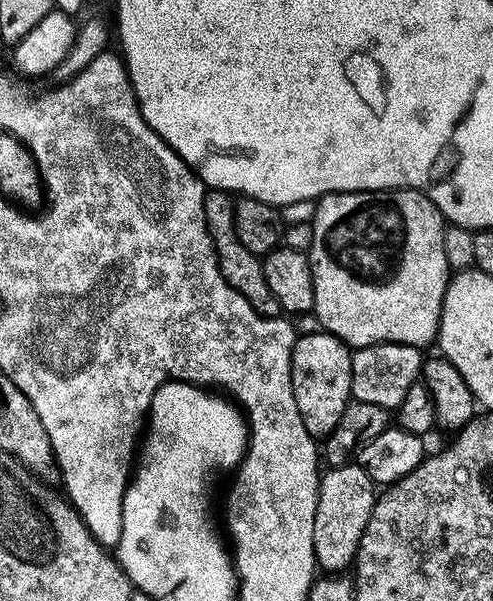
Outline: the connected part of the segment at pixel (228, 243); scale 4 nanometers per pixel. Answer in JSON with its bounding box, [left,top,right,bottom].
[205,189,283,317]

